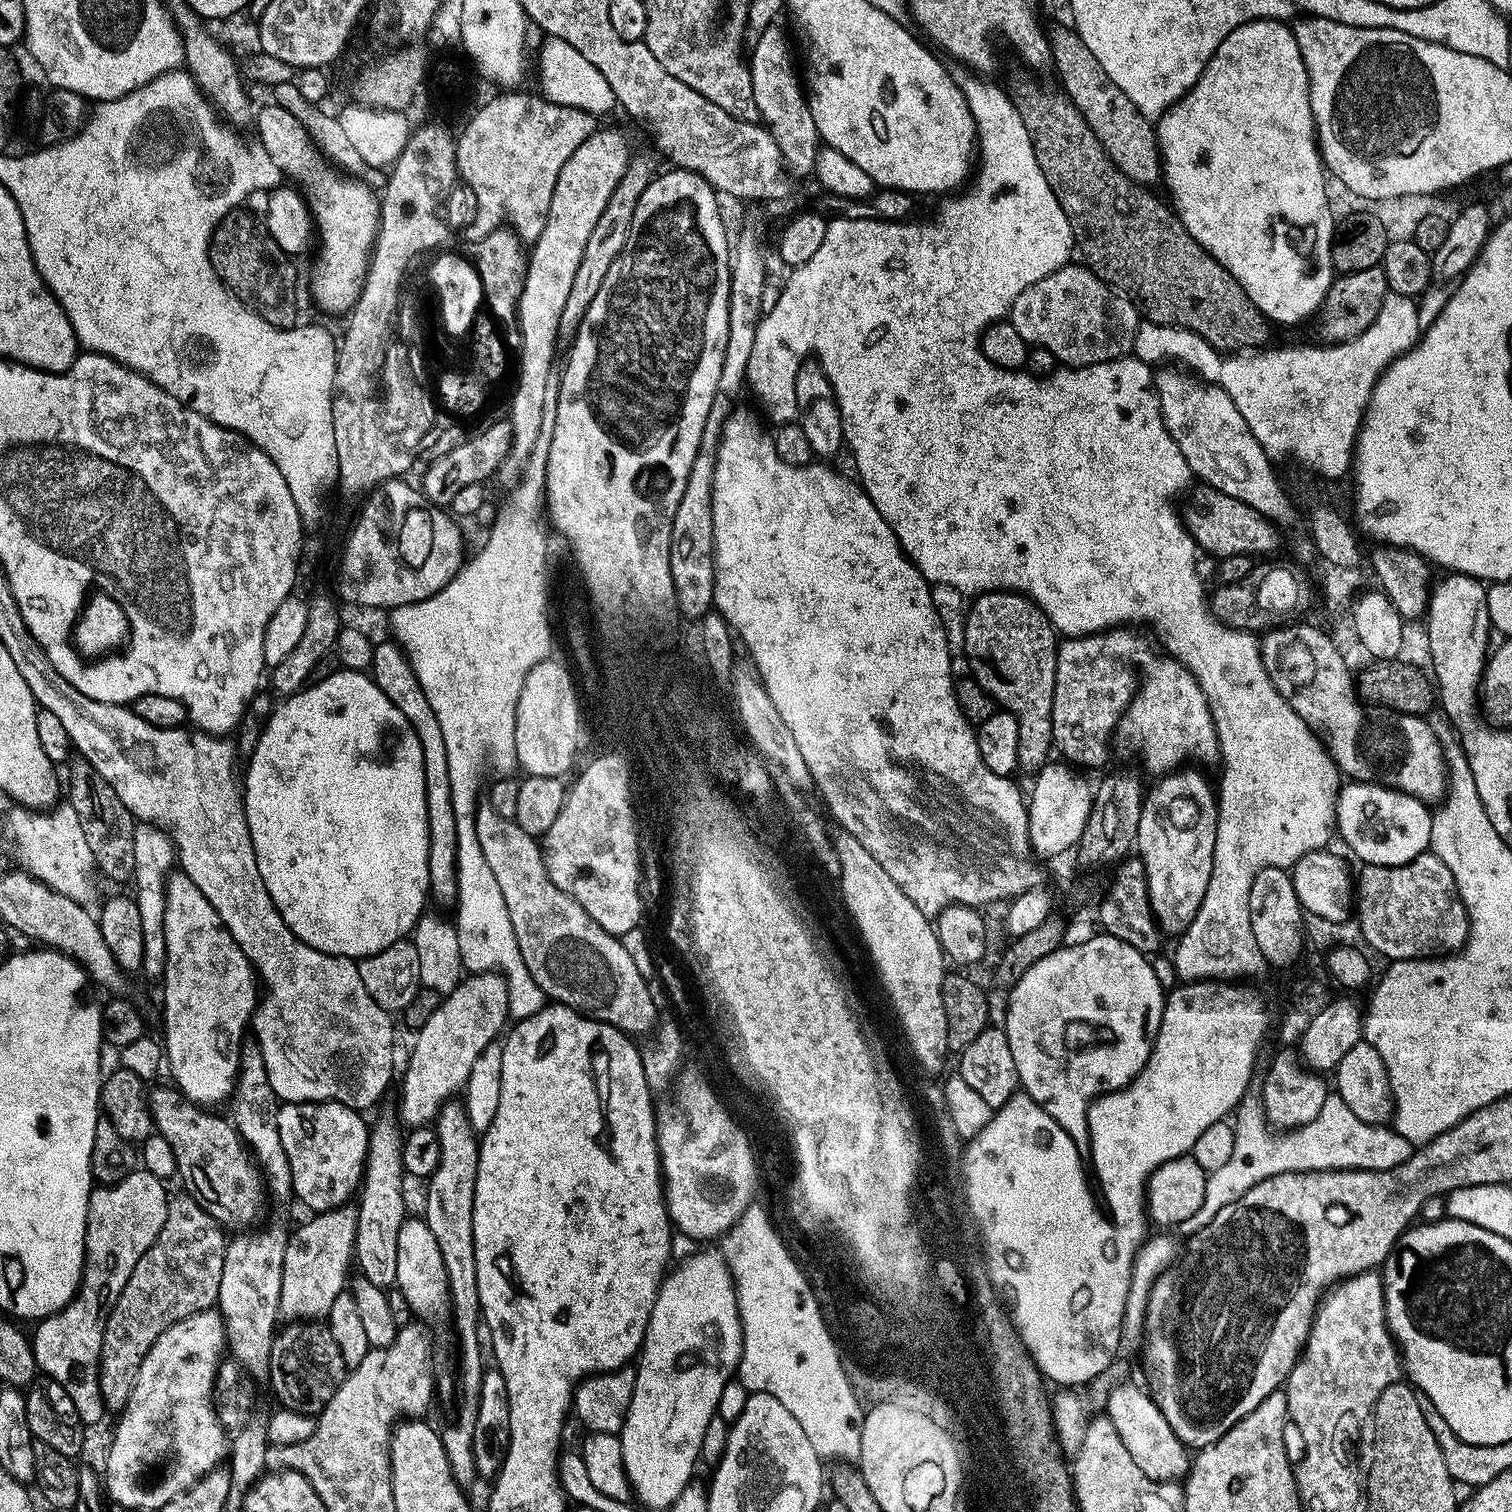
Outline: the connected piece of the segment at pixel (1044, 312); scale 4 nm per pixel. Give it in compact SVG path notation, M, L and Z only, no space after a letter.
M1069 262L1053 274L1022 290L1009 308L1008 323L1014 326L1025 345L1045 347L1061 365L1080 368L1129 355L1140 323L1140 315L1128 297L1121 296L1115 289L1098 279L1086 264Z

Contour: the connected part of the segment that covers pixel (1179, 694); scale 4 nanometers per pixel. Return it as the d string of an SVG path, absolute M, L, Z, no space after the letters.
M1167 654L1161 657L1161 660L1145 662L1140 689L1135 689L1128 711L1120 717L1114 736L1117 741L1124 740L1130 751L1141 752L1150 771L1168 774L1179 769L1183 760L1215 761L1218 745L1208 699L1194 674L1179 660Z

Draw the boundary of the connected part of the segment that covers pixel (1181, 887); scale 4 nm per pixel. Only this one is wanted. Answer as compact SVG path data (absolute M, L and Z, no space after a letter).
M1176 770L1165 775L1156 784L1156 789L1145 795L1134 845L1138 859L1144 863L1144 875L1148 878L1148 901L1156 916L1161 933L1179 937L1190 926L1196 912L1202 906L1212 877L1212 858L1216 841L1216 809L1218 807L1214 788L1204 781L1200 772Z

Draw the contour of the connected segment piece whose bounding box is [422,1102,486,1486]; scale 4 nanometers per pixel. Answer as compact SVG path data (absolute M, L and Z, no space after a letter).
M463 1103L445 1104L434 1121L434 1131L440 1143L441 1158L438 1159L437 1170L426 1184L428 1193L424 1196L422 1219L430 1226L434 1242L438 1242L438 1250L442 1252L442 1266L446 1266L450 1320L456 1323L456 1336L460 1339L460 1405L456 1408L456 1417L444 1429L441 1427L438 1433L452 1476L457 1484L468 1486L478 1476L472 1439L474 1422L478 1418L480 1383L486 1371L484 1356L480 1353L482 1313L478 1298L478 1262L474 1258L474 1194L480 1149L477 1133L473 1132L464 1115Z

